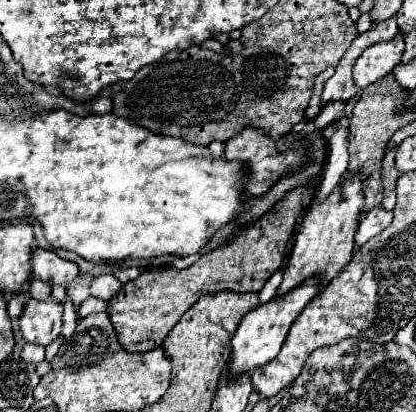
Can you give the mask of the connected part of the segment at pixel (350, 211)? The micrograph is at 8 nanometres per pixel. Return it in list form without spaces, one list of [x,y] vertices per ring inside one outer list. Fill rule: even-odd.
[[[349,172],[343,174],[341,184],[345,188],[335,188],[323,204],[313,204],[301,226],[295,234],[295,244],[289,256],[289,264],[285,268],[285,278],[281,286],[277,288],[277,296],[289,294],[289,290],[297,288],[299,284],[307,282],[309,278],[319,278],[319,292],[327,288],[327,284],[339,276],[339,272],[345,270],[345,266],[351,262],[353,256],[353,236],[355,228],[359,224],[359,210],[363,206],[363,192],[361,192],[361,180],[359,176],[349,176]]]

